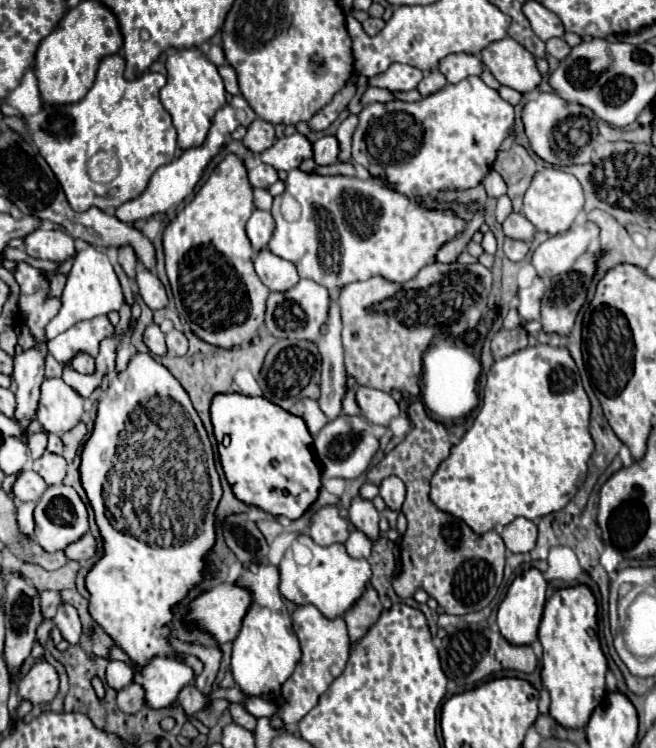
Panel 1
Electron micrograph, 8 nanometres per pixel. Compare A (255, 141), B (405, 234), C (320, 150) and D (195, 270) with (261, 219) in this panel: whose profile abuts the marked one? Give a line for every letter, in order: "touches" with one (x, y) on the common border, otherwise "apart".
A: apart
B: touches (274, 228)
C: apart
D: touches (247, 234)

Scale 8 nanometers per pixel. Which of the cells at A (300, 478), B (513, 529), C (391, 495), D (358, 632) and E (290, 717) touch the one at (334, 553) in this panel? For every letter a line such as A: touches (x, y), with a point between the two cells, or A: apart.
A: apart
B: apart
C: apart
D: touches (357, 600)
E: touches (319, 611)

